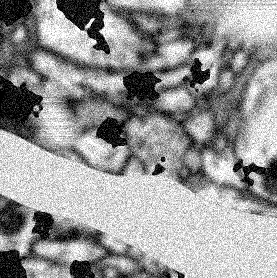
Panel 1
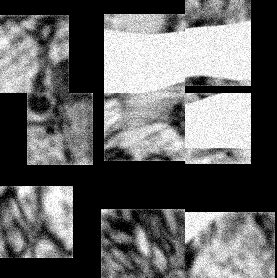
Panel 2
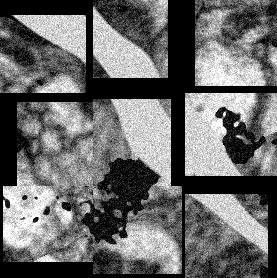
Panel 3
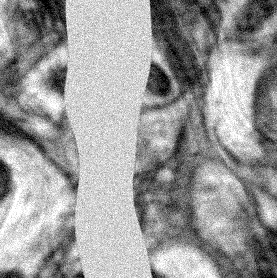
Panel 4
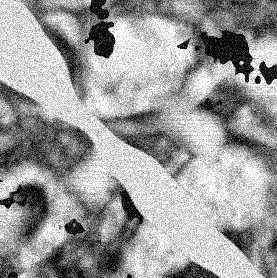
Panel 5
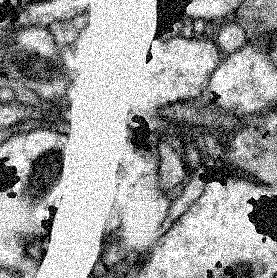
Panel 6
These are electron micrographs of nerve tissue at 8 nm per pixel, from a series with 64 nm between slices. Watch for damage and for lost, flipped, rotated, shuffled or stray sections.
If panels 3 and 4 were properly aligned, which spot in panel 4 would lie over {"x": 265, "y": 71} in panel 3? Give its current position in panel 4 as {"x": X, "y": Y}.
{"x": 272, "y": 59}

